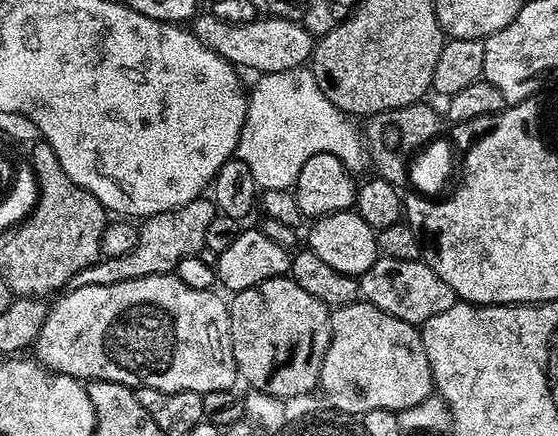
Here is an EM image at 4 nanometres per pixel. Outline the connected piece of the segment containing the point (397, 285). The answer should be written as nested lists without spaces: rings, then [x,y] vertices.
[[[380,256],[359,278],[359,291],[362,300],[373,307],[416,327],[433,319],[433,315],[441,315],[441,311],[449,311],[457,300],[449,283],[442,281],[423,259],[406,261]]]

